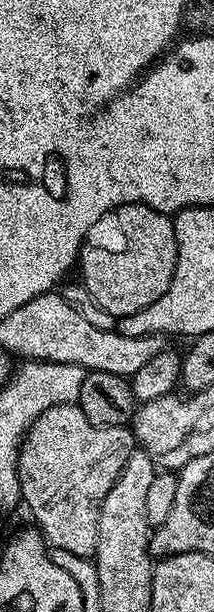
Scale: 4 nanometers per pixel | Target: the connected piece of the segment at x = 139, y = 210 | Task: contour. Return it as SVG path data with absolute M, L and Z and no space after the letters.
M124 204L110 209L89 228L79 253L78 272L93 301L121 319L163 297L175 274L177 258L173 218L146 204Z

